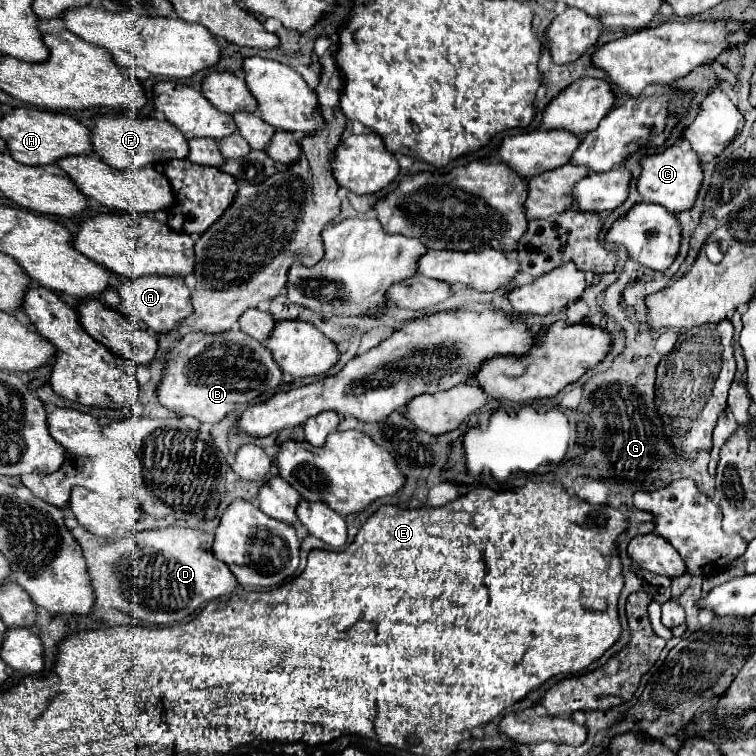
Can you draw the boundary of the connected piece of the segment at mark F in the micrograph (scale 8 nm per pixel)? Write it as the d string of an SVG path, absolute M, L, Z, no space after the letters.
M103 115L95 117L93 129L93 151L113 169L143 169L169 159L187 159L189 145L183 133L169 121L157 119L131 119L125 115Z

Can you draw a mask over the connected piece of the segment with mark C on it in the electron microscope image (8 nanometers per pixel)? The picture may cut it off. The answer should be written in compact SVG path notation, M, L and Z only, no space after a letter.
M673 145L663 153L643 159L643 173L639 177L637 189L645 203L659 203L667 207L671 213L681 213L693 209L701 185L703 185L703 167L697 153L693 151L683 153L677 145Z

